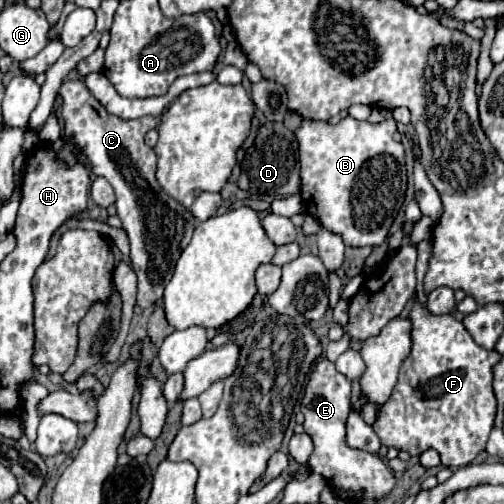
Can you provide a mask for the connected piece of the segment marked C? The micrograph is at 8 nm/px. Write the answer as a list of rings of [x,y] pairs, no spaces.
[[[66,81],[60,87],[64,99],[62,119],[64,137],[88,161],[92,175],[102,175],[110,181],[116,193],[116,209],[122,227],[130,239],[130,261],[138,275],[138,305],[142,309],[156,305],[172,277],[174,265],[190,243],[194,233],[194,215],[180,203],[170,199],[156,181],[156,153],[144,143],[144,135],[156,127],[154,117],[124,121],[106,113],[106,109],[86,91],[82,81]]]

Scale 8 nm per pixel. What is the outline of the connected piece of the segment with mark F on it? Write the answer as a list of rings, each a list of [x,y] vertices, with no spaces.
[[[414,301],[406,315],[412,323],[412,349],[400,367],[398,383],[378,415],[374,433],[382,445],[396,447],[410,455],[422,455],[428,449],[436,449],[442,457],[444,467],[464,467],[484,451],[488,435],[494,427],[496,397],[492,391],[492,367],[498,363],[498,353],[486,351],[474,343],[466,327],[454,315],[430,315],[420,301]]]

